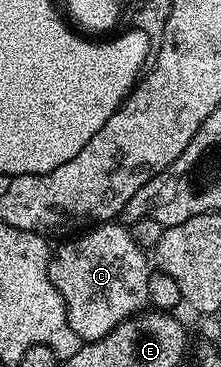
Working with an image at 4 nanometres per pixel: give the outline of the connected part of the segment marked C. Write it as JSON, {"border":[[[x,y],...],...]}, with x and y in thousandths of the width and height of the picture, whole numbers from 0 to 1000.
{"border":[[[466,605],[394,629],[412,632],[348,646],[344,654],[294,657],[253,687],[244,678],[213,711],[222,757],[303,837],[303,875],[380,932],[475,921],[475,910],[493,910],[493,899],[525,894],[543,877],[652,847],[670,826],[674,749],[670,689],[629,676],[620,659],[602,659],[588,629],[552,608]]]}

